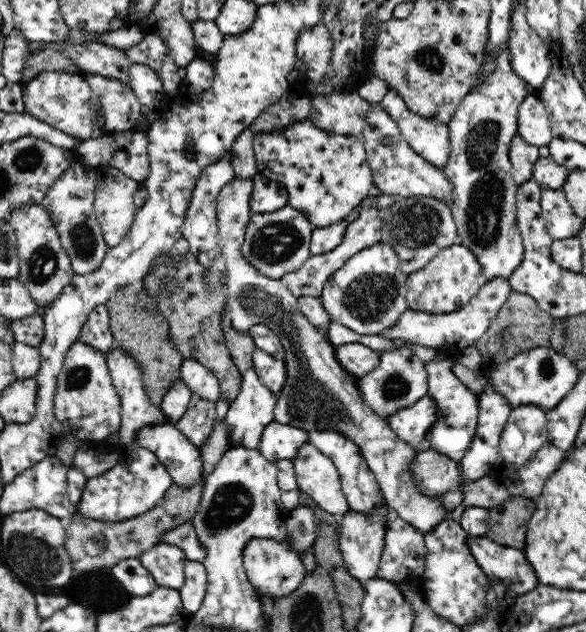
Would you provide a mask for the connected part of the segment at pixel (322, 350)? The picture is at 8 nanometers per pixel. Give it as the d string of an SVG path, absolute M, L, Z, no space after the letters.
M237 175L226 185L223 185L217 199L217 230L225 273L225 285L227 286L226 292L229 295L230 326L238 332L246 332L252 325L264 324L275 331L275 334L280 338L283 349L288 351L286 359L283 360L286 364L286 381L278 393L278 401L276 401L273 413L275 421L307 431L317 428L320 431L336 432L342 434L344 438L350 439L354 444L358 444L360 454L364 455L368 468L374 472L383 499L394 516L407 521L419 529L420 533L426 534L428 531L432 531L438 523L446 519L446 511L441 497L424 495L413 482L410 464L417 454L415 448L400 439L388 421L376 415L374 410L368 407L356 383L336 359L335 347L328 340L327 334L322 333L308 321L308 318L302 313L298 298L290 292L288 286L280 279L272 279L260 273L252 264L248 264L248 260L244 260L240 247L242 247L242 239L244 239L244 231L248 227L248 221L253 215L250 208L253 187L252 179L242 179Z

